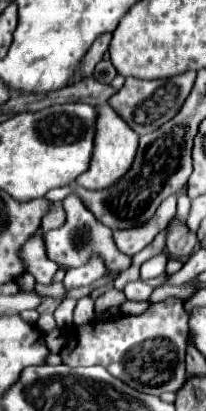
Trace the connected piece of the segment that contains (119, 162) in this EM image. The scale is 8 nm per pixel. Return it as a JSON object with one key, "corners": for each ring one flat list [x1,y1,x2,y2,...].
{"corners":[[103,103,103,105,97,105,97,135,93,143,95,145,93,145,93,157,91,157,89,169,81,173,81,177,77,177,77,185,85,189,105,189,105,187,111,187,119,177,123,177,129,171,135,159,139,135,133,133,129,125,125,125,125,119,121,119,119,113,113,111,109,103]]}

